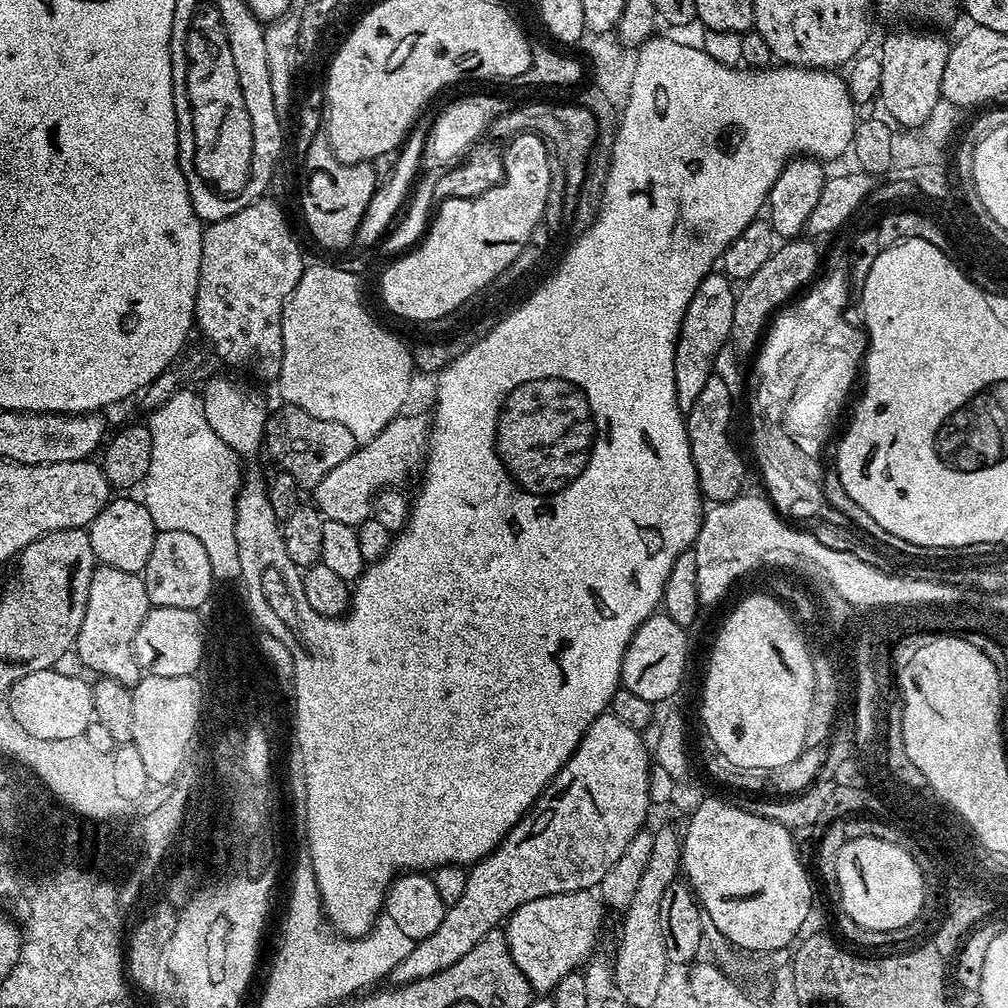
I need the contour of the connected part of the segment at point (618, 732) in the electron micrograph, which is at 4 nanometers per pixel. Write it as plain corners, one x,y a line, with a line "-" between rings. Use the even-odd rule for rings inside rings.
605,714
597,718
586,730
586,734
578,742
578,746
574,750
574,754
564,763
560,773
555,776
544,788
544,792
538,799
532,803
527,816
523,820
517,822
513,828
508,831
503,842
489,854
483,856
481,860
476,861
467,869
468,877
466,878
466,890
462,893
462,898
458,898
458,902
447,905
442,923
438,926
438,930
434,930
434,934
430,934
430,938
413,943
412,949
406,956
402,958
396,966
394,966
390,975
393,985
409,984
418,978
428,978
430,974
438,974
442,970
446,970
446,966
454,966
454,962
458,962
462,958
462,954
470,954
470,950
474,946
478,946
478,942
488,932
497,931
501,927
502,922
507,921
512,913
517,912
526,902
530,902
534,898
546,898
554,894
566,894
567,892
586,892
595,889
601,882
602,878
606,878
606,874
610,870
610,866
614,866
614,862
618,862
618,858
622,858
626,846
630,846
630,838
634,838
634,834
638,834
645,827
644,824
648,820
648,807
652,804
652,772
648,769
648,760
650,764
650,748
644,745
645,737
639,732
635,732
630,726
626,726
611,714

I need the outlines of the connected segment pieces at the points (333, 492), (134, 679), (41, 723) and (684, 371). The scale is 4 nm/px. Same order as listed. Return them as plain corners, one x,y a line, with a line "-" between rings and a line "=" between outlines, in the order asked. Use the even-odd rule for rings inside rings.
396,416
371,440
361,443
346,462
338,462
322,482
311,489
310,496
314,506
325,520
346,522
359,526
373,515
373,500
381,489
403,486
412,475
421,471
426,455
430,424
420,416
-
316,499
316,500
315,500
=
100,564
90,578
90,594
86,598
86,615
82,617
82,630
78,630
75,650
78,658
90,673
96,672
97,677
114,678
127,688
135,688
142,675
139,662
134,654
134,634
138,634
138,626
142,626
142,618
146,618
150,605
144,577
138,572
118,570
114,566
=
55,668
38,670
12,685
6,703
18,726
26,734
34,734
34,738
78,738
84,735
96,715
92,684
85,680
83,675
67,677
=
710,274
698,286
694,298
690,298
690,306
686,306
686,314
682,318
674,350
674,390
678,406
685,414
690,410
690,406
694,406
698,393
705,388
706,378
714,375
715,368
712,367
715,366
724,343
726,345
729,343
734,322
736,293
733,281
727,276

